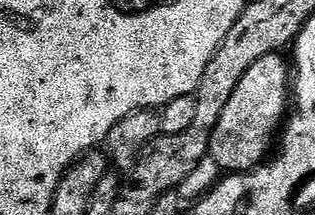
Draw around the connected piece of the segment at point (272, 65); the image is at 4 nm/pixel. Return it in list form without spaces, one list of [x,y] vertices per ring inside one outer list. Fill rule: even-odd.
[[[279,53],[266,55],[261,57],[261,61],[249,65],[249,69],[237,81],[229,101],[225,101],[225,109],[221,109],[209,144],[210,162],[215,162],[220,172],[254,171],[268,158],[273,140],[289,111],[289,63],[283,57]]]

